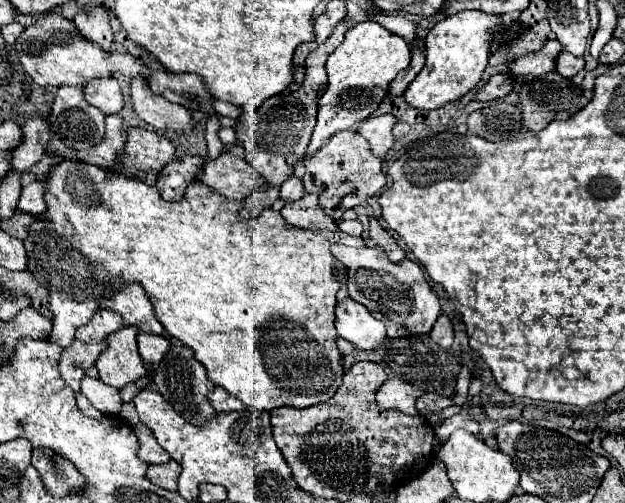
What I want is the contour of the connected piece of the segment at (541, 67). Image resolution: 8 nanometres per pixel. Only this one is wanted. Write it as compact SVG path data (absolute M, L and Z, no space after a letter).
M550 38L540 52L532 54L532 56L524 56L518 58L516 62L510 64L510 76L514 78L538 78L542 74L548 74L554 70L556 66L556 56L562 52L562 44L556 38Z

